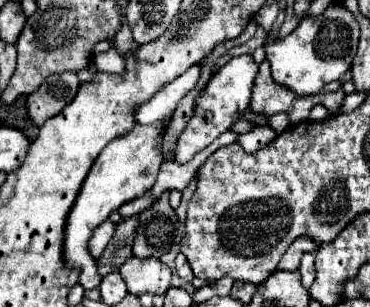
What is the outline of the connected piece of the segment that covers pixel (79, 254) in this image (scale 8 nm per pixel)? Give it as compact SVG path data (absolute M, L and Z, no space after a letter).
M163 123L157 125L135 125L127 135L107 145L97 161L93 163L73 207L67 215L65 231L63 231L63 265L67 269L79 271L79 283L83 289L95 289L101 283L101 275L97 271L97 261L89 251L89 239L93 231L107 221L107 217L117 211L121 205L141 197L153 183L157 181L159 165L163 163L161 153L161 137L163 137Z

